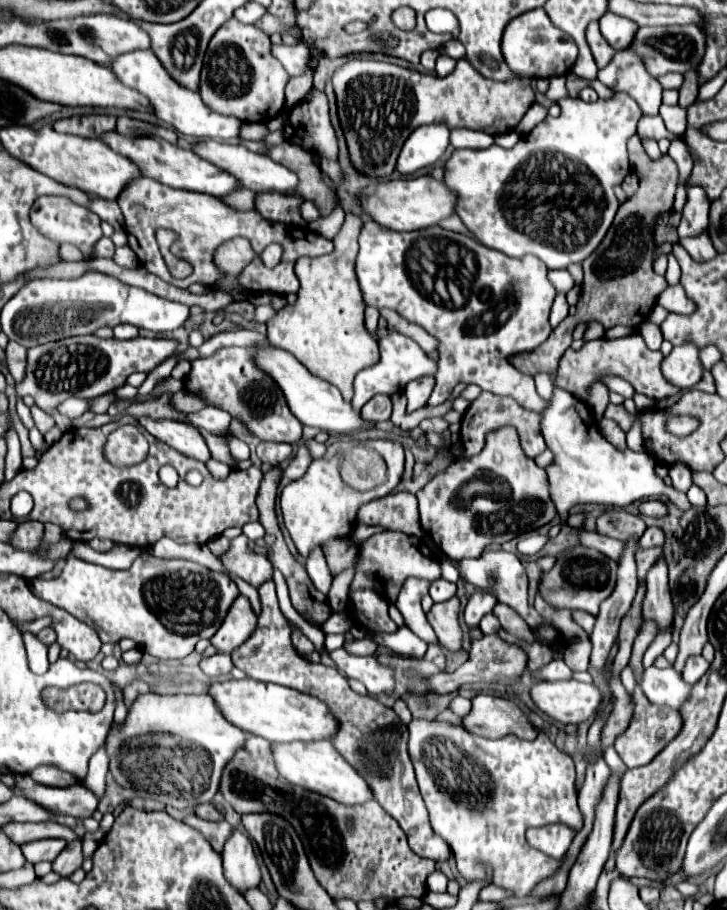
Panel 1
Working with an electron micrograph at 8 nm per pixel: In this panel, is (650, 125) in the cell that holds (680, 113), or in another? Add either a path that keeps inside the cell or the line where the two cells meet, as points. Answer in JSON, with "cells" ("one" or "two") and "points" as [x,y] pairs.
{"cells":"two","points":[[659,113],[660,116],[662,116],[662,118],[664,119],[664,124],[666,125],[666,128],[672,134],[674,134],[674,136],[678,137]]}

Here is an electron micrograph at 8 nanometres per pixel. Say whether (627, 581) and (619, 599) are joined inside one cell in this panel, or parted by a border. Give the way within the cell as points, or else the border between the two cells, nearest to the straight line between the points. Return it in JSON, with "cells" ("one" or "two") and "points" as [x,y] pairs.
{"cells":"one","points":[[623,590]]}

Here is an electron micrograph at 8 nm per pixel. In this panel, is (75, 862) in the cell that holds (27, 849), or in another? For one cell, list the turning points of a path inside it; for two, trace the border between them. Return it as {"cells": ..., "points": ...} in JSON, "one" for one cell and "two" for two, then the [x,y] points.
{"cells":"two","points":[[52,863],[60,855],[60,852],[67,846],[67,843]]}

